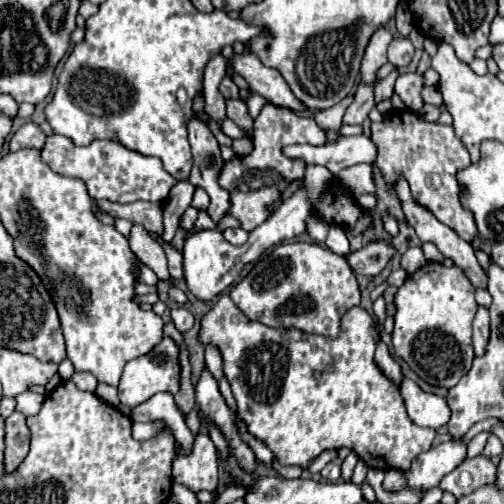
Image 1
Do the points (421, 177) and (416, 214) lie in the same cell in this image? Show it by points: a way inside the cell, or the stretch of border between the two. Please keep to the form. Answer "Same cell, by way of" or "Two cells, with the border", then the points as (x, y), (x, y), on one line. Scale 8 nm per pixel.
Two cells, with the border (394, 188), (398, 181), (406, 180), (412, 194), (412, 199), (417, 204), (425, 207), (440, 223), (448, 225), (464, 241), (471, 242)

